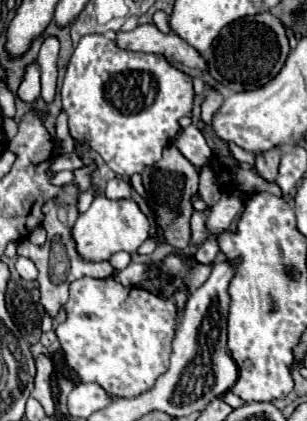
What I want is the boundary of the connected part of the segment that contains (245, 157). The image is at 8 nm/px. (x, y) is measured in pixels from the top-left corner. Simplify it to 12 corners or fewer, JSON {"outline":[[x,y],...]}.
{"outline":[[228,143],[233,156],[255,169],[255,156],[234,143]]}

